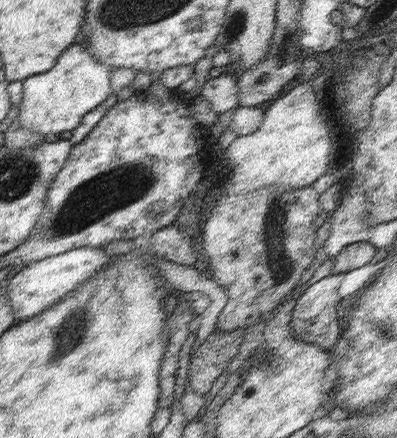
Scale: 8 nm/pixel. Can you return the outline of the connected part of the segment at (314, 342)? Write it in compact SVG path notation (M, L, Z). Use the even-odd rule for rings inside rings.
M341 272L322 278L306 289L296 301L291 322L296 328L296 333L302 340L308 342L311 348L319 345L322 349L332 350L340 338L343 321L339 319L337 306L342 298L339 286L344 275L345 273Z

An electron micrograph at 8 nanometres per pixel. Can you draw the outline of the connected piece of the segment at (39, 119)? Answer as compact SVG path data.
M74 43L58 57L56 64L42 74L34 74L23 80L23 99L17 121L21 125L21 137L29 138L34 132L43 137L60 135L74 130L85 114L110 99L111 68L98 62L88 50L87 43Z

